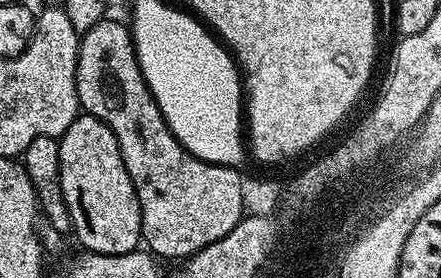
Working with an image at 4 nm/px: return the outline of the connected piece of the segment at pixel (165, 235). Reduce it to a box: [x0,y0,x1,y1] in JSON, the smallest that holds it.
[76,17,244,261]

